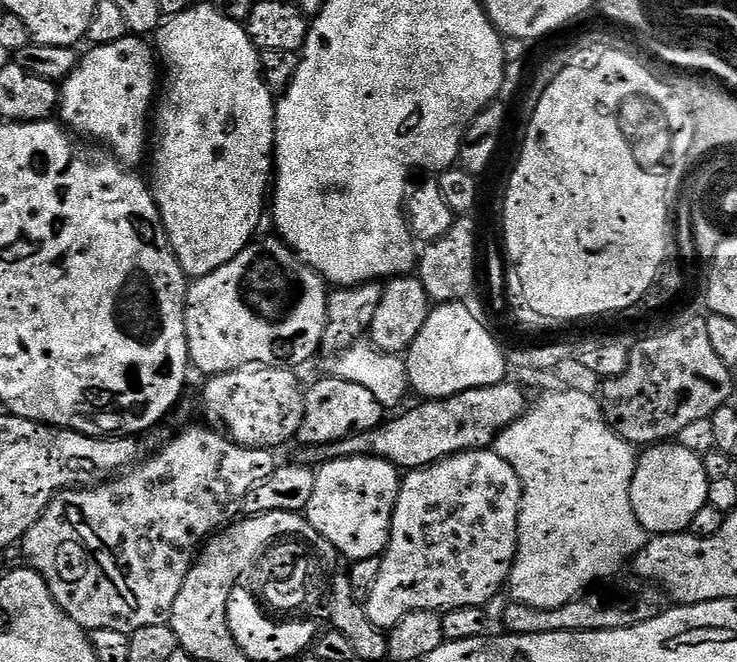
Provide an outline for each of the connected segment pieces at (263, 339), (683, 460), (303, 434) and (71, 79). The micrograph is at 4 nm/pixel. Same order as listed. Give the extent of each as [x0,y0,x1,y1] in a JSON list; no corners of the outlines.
[[184,238,329,378],[630,442,708,536],[296,378,386,446],[59,34,158,170]]

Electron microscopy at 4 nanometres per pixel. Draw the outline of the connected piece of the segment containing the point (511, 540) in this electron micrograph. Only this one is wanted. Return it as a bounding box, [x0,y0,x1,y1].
[366,448,522,630]

